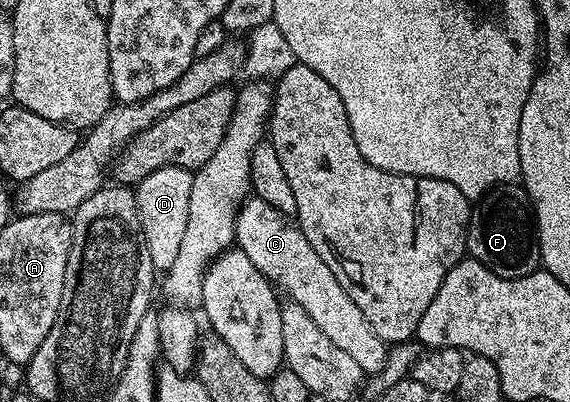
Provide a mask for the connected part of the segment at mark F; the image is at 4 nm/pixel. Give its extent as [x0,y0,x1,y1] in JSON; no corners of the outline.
[466,184,542,279]

